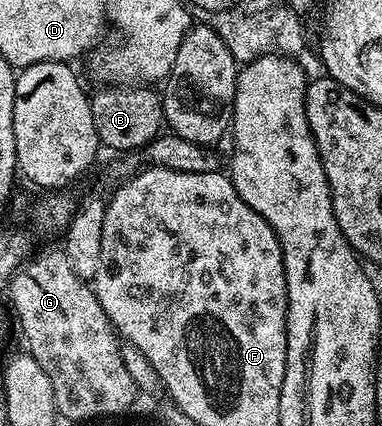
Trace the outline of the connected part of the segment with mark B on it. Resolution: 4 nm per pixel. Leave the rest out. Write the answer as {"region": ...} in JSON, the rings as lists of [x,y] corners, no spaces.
{"region":[[[102,86],[98,93],[90,96],[90,109],[92,110],[92,122],[96,126],[101,147],[115,148],[118,154],[130,154],[133,148],[145,149],[146,145],[152,143],[160,135],[164,128],[164,117],[162,114],[162,97],[150,86]]]}

